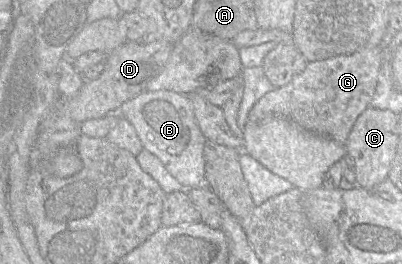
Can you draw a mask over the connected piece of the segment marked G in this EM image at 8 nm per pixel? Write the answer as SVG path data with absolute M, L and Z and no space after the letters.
M381 47L365 48L351 54L308 62L306 68L288 84L275 88L260 98L250 110L248 121L261 122L273 117L283 117L307 131L345 145L356 119L370 106L376 91L382 63L383 49Z

